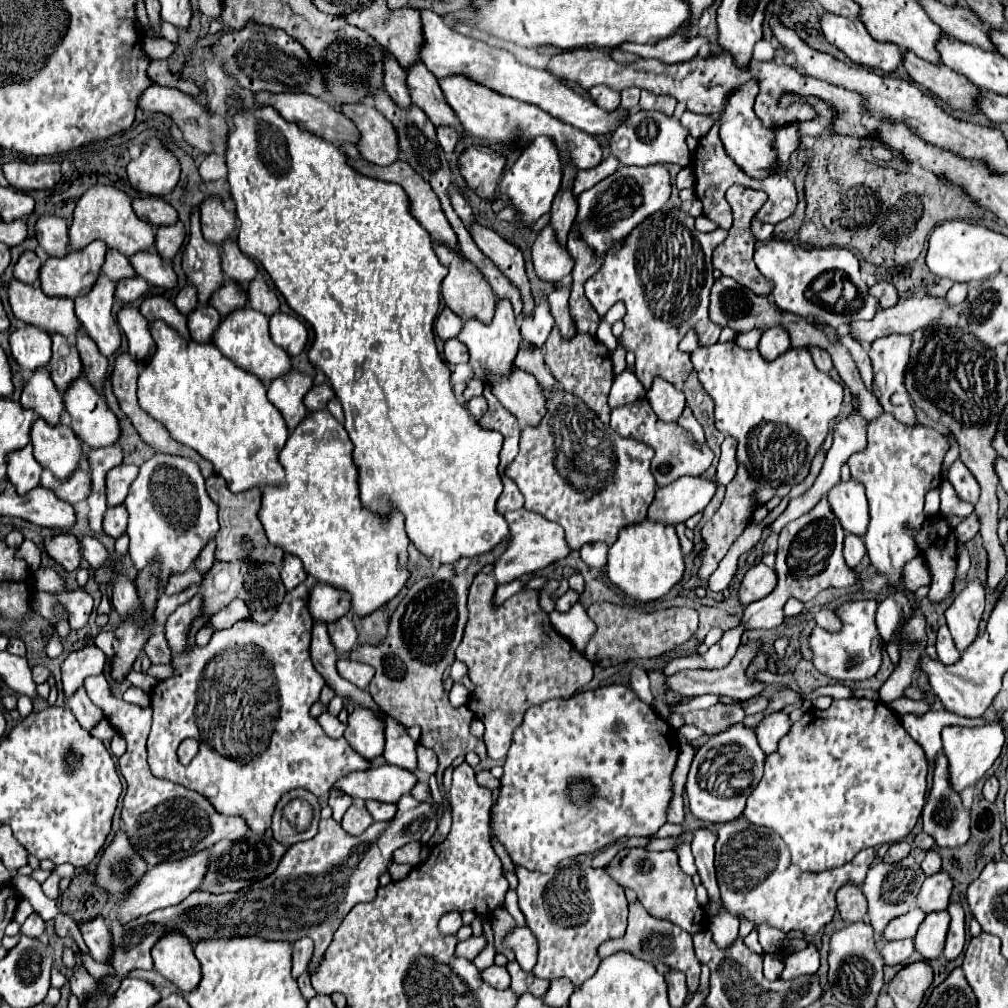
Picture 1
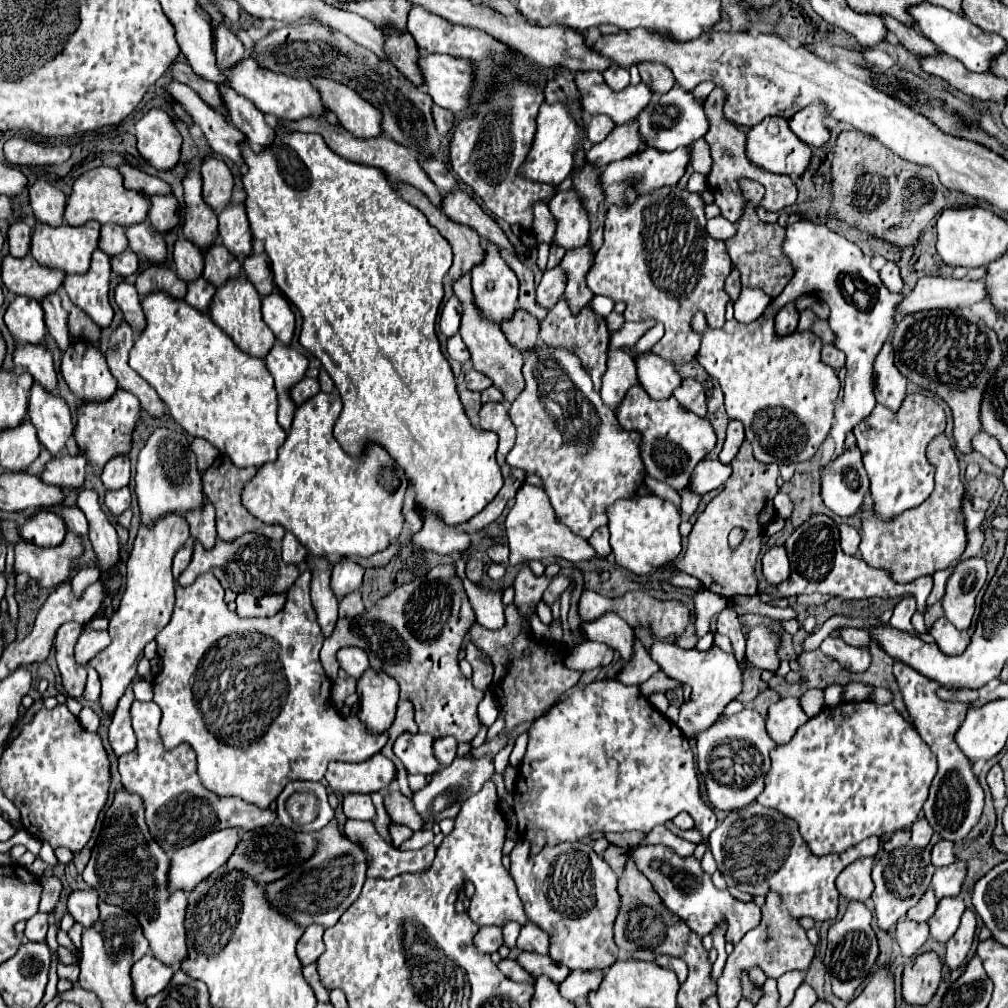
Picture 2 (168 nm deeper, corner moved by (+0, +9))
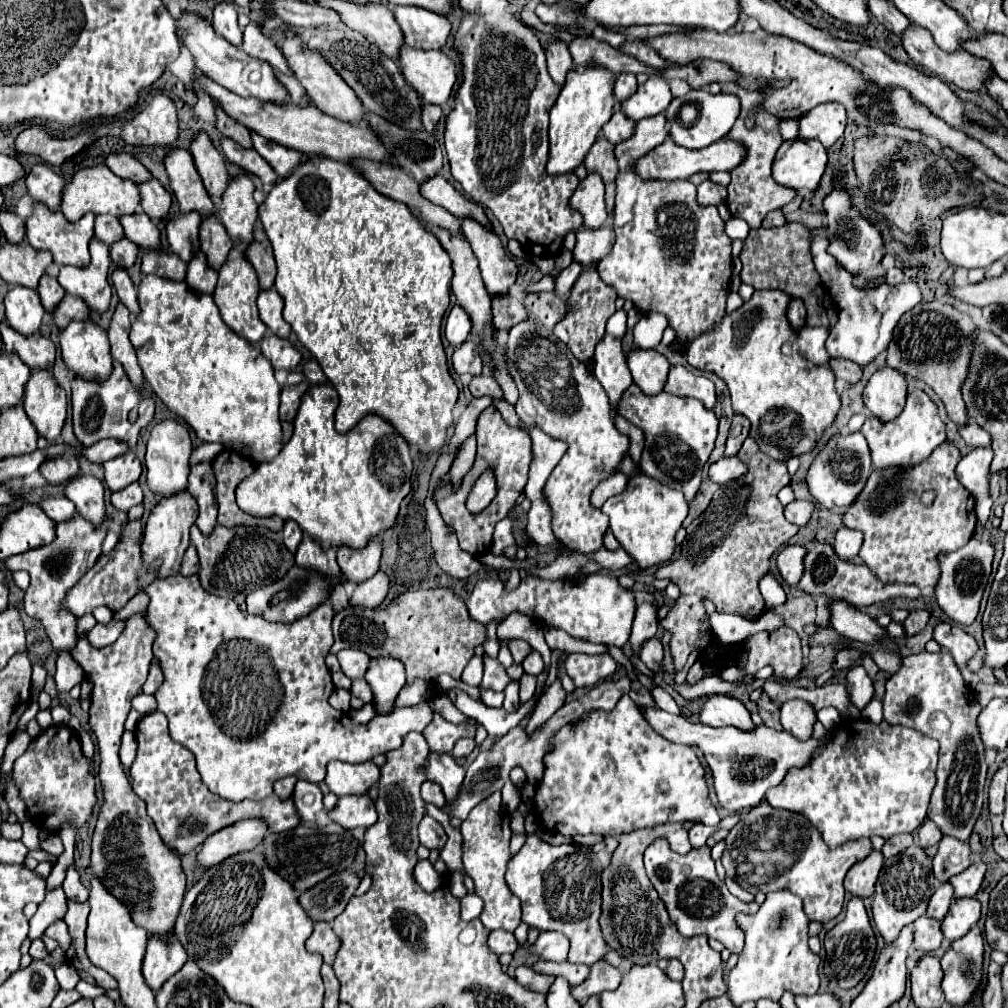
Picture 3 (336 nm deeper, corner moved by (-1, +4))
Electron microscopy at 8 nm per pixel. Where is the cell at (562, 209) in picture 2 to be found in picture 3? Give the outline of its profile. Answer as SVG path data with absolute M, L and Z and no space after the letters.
M596 173L580 181L578 189L570 197L570 207L582 215L584 229L600 229L606 223L608 215L604 207L602 179Z

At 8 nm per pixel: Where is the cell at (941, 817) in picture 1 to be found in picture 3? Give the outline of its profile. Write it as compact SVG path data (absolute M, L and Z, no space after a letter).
M948 651L918 653L902 659L902 667L888 679L884 697L884 719L894 725L906 725L940 743L940 761L936 769L936 787L928 807L928 819L936 823L942 835L968 841L972 827L982 811L982 791L986 781L984 745L978 737L976 717L980 705L968 691L954 659Z

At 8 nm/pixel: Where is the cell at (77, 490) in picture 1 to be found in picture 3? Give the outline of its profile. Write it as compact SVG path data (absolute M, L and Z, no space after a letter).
M62 457L58 461L46 461L46 465L42 465L42 469L40 469L42 477L50 485L68 483L78 475L78 471L80 471L80 465L78 465L76 457Z

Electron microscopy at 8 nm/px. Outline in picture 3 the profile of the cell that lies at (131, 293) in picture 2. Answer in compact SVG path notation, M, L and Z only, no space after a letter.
M116 269L112 273L112 283L114 283L114 289L118 293L120 303L128 307L128 311L132 313L132 317L140 315L140 305L138 305L138 299L136 299L136 289L134 289L128 273L122 271L122 269Z

